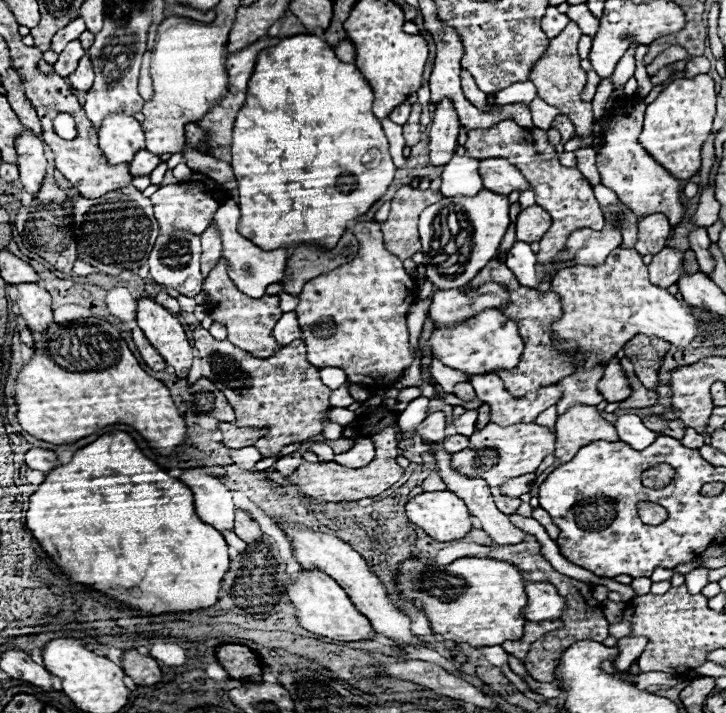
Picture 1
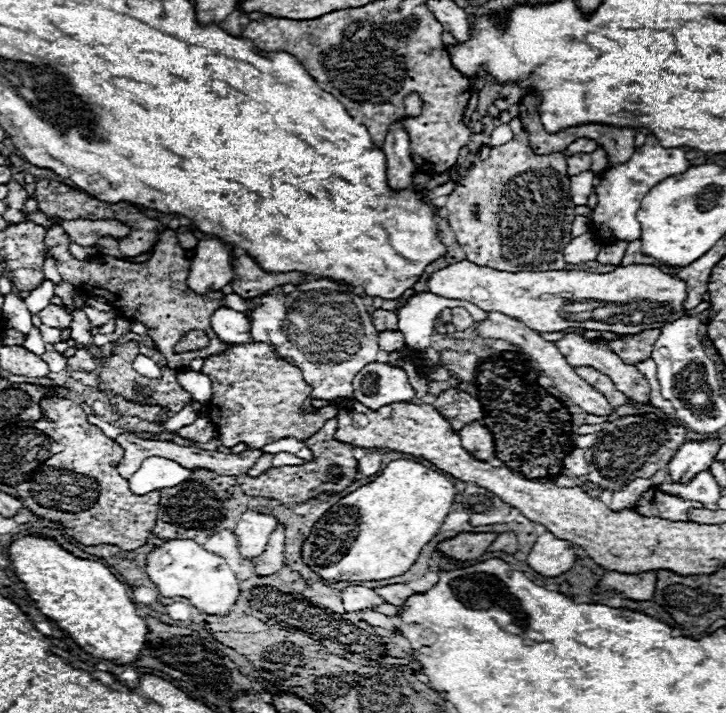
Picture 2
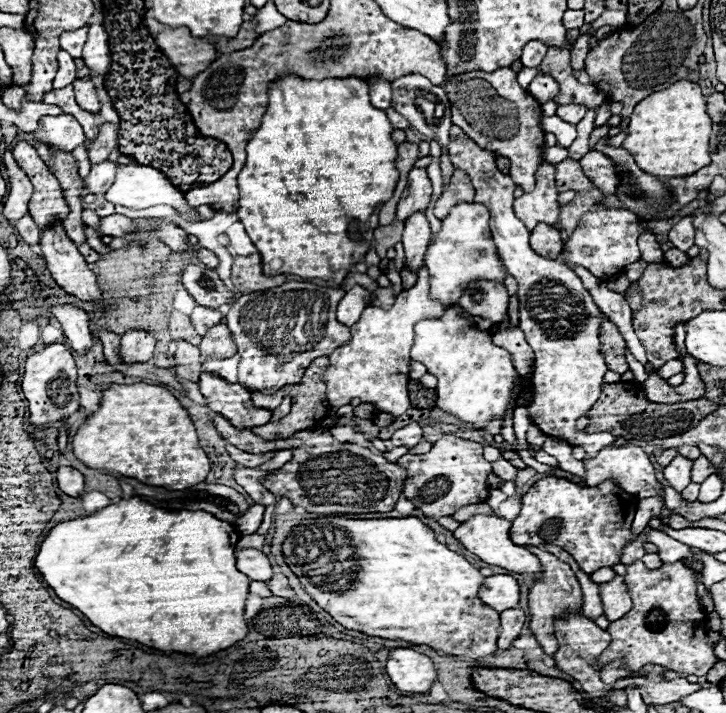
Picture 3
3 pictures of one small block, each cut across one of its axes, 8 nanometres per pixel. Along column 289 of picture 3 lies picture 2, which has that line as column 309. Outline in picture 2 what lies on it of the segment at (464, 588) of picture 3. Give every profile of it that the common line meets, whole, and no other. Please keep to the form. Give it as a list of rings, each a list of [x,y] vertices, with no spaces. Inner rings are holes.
[[[392,460],[382,474],[366,486],[338,500],[312,528],[302,546],[302,560],[324,580],[386,580],[404,574],[418,558],[422,548],[434,538],[452,510],[456,486],[440,472],[414,460]]]

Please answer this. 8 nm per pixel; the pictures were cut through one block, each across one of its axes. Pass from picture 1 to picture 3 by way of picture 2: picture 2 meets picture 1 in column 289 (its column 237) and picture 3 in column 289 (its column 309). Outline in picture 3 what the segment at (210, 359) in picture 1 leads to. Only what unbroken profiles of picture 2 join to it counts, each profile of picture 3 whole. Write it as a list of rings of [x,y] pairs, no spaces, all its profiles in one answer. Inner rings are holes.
[[[320,356],[316,358],[304,372],[302,380],[298,384],[290,384],[290,386],[284,386],[282,390],[274,392],[274,394],[262,394],[258,390],[250,390],[252,394],[252,402],[256,408],[278,408],[280,402],[284,400],[284,396],[290,396],[294,400],[292,404],[292,412],[282,418],[280,422],[270,422],[270,424],[264,424],[264,426],[254,426],[250,428],[256,436],[260,436],[262,440],[278,440],[278,438],[290,438],[292,434],[300,432],[300,430],[306,430],[306,428],[314,428],[318,426],[328,414],[330,414],[330,406],[328,406],[328,400],[326,400],[326,382],[322,380],[322,372],[326,372],[328,368],[328,356]]]

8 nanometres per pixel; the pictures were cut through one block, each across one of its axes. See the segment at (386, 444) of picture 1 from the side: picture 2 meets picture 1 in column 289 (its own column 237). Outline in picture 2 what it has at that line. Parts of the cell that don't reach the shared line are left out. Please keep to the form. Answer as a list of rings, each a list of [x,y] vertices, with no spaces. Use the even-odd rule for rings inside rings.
[[[328,420],[320,432],[310,436],[306,446],[312,450],[314,460],[302,464],[302,466],[286,466],[286,468],[268,468],[264,474],[250,478],[248,474],[236,476],[240,488],[248,496],[264,496],[264,498],[278,498],[280,504],[296,502],[302,504],[308,498],[314,498],[322,492],[342,492],[346,486],[350,486],[356,480],[356,458],[352,456],[352,446],[334,440],[336,432],[336,420]]]

